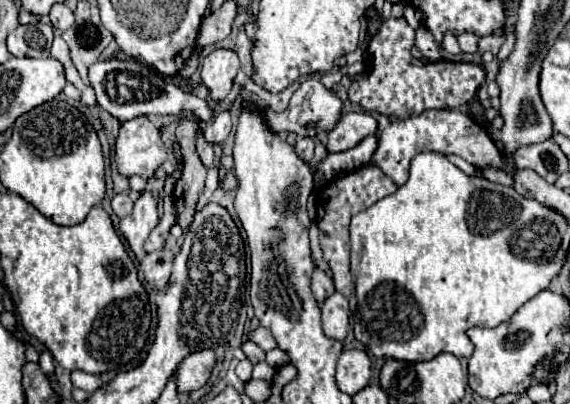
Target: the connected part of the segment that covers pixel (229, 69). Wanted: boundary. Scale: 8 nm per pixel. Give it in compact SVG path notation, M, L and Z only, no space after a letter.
M216 48L212 50L204 60L202 60L202 82L210 90L210 98L216 102L222 102L226 94L232 88L232 80L238 72L238 56L234 50L222 50Z

